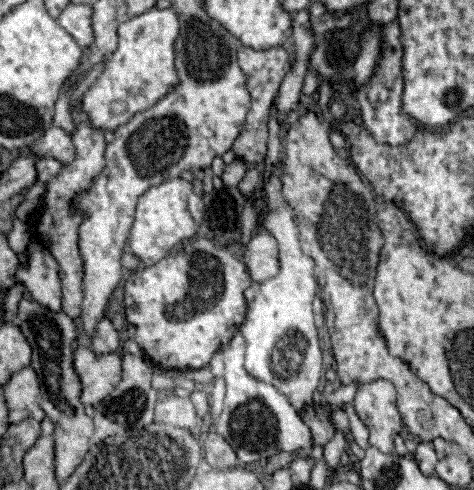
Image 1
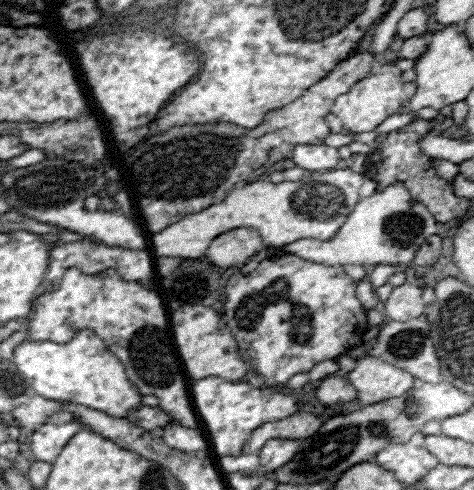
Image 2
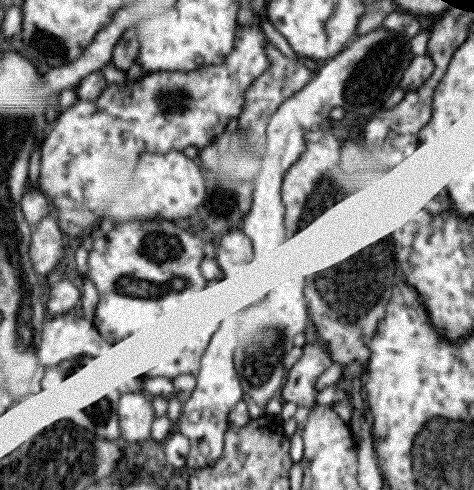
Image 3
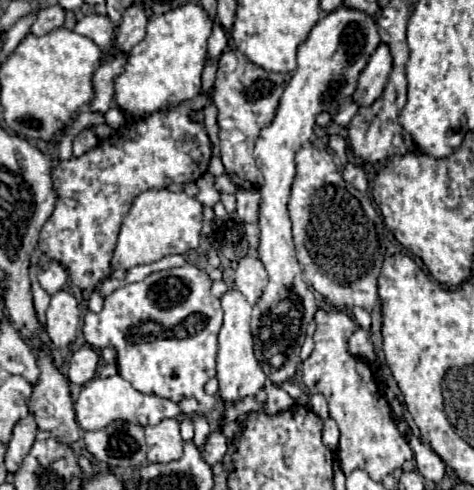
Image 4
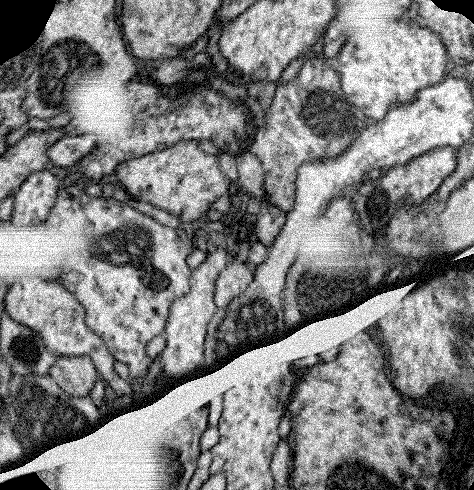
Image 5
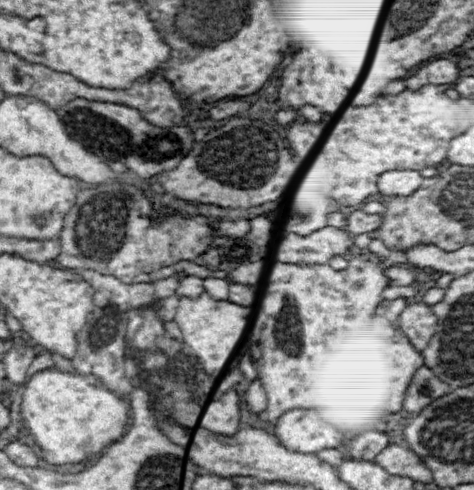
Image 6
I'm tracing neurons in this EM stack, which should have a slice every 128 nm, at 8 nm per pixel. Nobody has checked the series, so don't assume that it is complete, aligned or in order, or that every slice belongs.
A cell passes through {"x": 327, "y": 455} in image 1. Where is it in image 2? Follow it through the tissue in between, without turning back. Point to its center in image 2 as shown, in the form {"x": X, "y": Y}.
{"x": 454, "y": 150}

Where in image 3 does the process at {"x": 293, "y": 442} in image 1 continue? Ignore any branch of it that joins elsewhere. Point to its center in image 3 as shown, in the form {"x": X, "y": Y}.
{"x": 205, "y": 416}

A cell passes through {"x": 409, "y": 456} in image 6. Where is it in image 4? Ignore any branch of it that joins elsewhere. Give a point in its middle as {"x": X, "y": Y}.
{"x": 25, "y": 433}

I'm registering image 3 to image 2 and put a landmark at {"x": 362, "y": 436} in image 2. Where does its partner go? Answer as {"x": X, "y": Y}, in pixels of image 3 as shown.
{"x": 17, "y": 295}

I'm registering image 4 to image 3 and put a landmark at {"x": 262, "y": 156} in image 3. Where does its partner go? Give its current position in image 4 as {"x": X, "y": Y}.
{"x": 260, "y": 177}

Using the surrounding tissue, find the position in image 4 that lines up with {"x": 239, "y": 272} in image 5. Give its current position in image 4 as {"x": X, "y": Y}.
{"x": 250, "y": 271}

